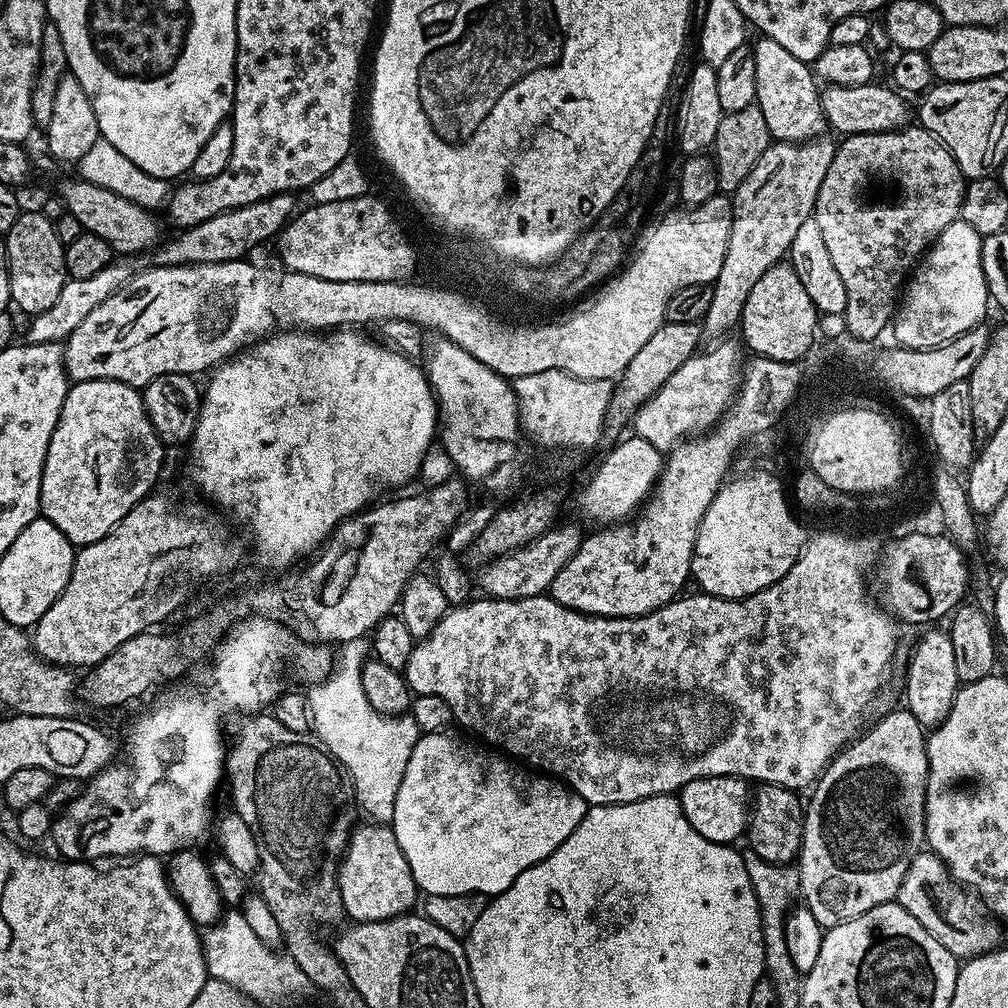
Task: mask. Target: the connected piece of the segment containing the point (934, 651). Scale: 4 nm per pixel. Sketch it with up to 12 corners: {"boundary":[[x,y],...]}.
{"boundary":[[932,626],[912,648],[907,711],[926,730],[961,688],[954,642]]}

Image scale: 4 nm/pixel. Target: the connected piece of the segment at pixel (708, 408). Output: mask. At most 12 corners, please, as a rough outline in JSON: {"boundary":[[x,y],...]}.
{"boundary":[[717,339],[636,411],[667,454],[715,428],[742,379],[741,345]]}

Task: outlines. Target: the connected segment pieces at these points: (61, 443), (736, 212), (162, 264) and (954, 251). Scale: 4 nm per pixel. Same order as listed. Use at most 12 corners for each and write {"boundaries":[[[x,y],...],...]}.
{"boundaries":[[[77,380],[40,516],[98,542],[153,491],[165,445],[143,395]],[[837,141],[773,142],[732,202],[705,337],[813,219]],[[292,194],[226,210],[151,253],[157,269],[247,257],[298,208]],[[978,230],[936,236],[890,328],[937,348],[990,309]]]}

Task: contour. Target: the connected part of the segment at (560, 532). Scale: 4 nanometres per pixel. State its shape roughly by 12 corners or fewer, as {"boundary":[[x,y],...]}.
{"boundary":[[576,524],[553,526],[480,572],[485,597],[547,593],[578,554]]}

